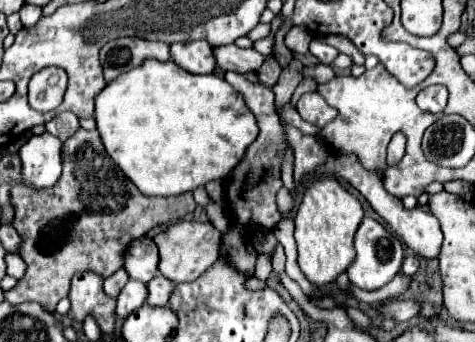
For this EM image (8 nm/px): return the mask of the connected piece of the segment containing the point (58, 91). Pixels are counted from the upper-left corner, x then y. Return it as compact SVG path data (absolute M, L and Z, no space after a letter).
M52 66L42 68L30 78L28 86L28 100L34 110L46 112L60 106L62 96L66 92L66 74L64 70Z

